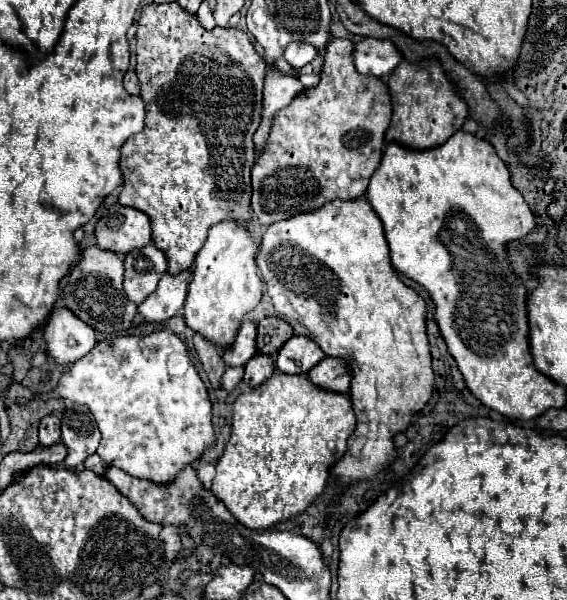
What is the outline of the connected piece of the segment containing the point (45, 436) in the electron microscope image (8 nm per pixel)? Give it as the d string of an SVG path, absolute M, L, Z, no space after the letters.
M46 416L40 420L40 446L54 446L60 442L60 418Z

